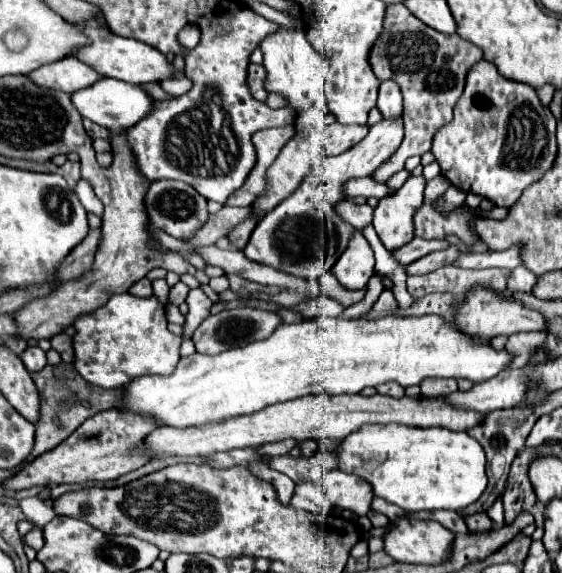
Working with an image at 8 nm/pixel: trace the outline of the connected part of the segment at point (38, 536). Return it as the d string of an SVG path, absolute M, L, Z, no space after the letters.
M33 527L25 537L23 537L23 541L27 543L27 545L31 545L35 551L39 551L41 547L43 547L43 533L41 533L41 529L39 527Z

